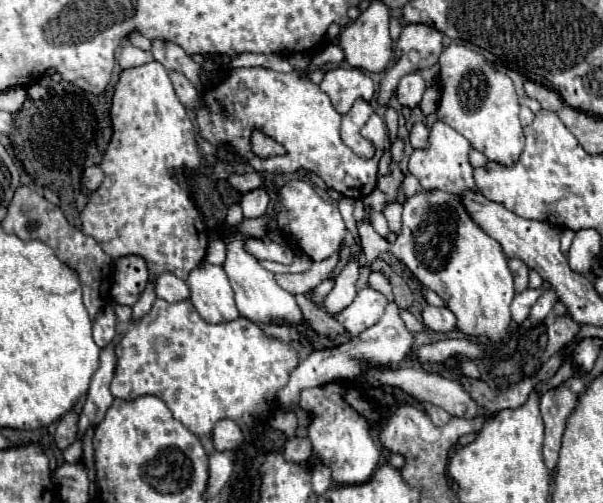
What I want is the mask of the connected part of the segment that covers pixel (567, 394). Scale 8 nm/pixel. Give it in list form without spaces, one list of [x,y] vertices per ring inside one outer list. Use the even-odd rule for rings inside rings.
[[[568,379],[560,387],[550,389],[540,399],[540,413],[544,419],[544,463],[550,473],[556,469],[558,461],[558,449],[564,433],[564,425],[568,415],[572,413],[576,405],[578,391],[584,389],[584,383],[580,379]]]

